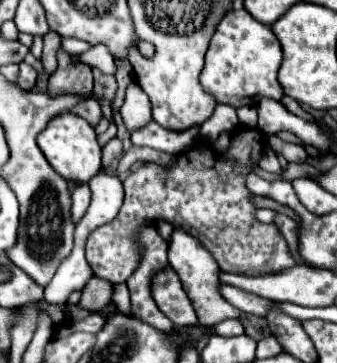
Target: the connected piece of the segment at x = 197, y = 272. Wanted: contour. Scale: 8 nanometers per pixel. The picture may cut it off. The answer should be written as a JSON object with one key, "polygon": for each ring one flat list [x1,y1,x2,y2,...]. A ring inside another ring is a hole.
{"polygon":[[182,228,172,230,170,242,168,242,168,262,178,272,180,280,184,284,184,290,186,290,186,294,188,294,188,298,190,298,190,302,192,302,198,318,200,318,200,324,212,326,212,324,216,324,224,318,238,318,238,320,242,320,248,336,262,340,262,336,270,334,264,318,256,318,254,314,244,314,224,300,224,296,220,294,220,284,222,284,220,282,220,272,222,270,216,264,216,260,212,258,212,254,204,248,204,244,200,244,198,238,194,238,190,232,186,232]]}

